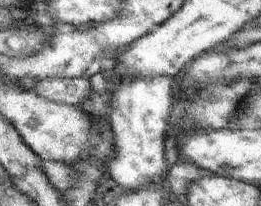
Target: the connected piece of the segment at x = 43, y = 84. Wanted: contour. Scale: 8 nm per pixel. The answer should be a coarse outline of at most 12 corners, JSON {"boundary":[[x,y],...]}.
{"boundary":[[47,78],[32,88],[41,98],[81,106],[89,78]]}

